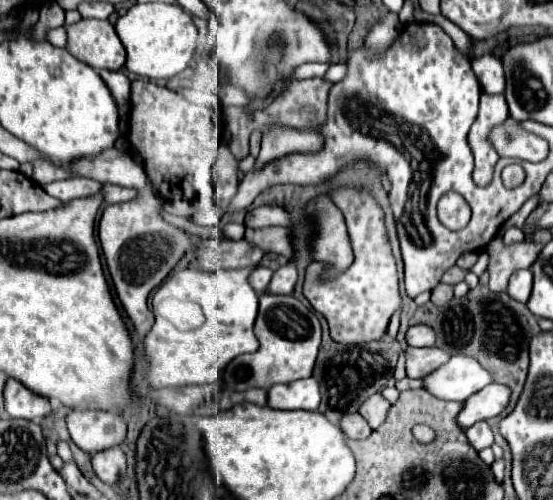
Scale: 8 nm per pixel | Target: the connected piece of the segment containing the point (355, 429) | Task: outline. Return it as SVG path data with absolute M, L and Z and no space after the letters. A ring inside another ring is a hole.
M346 413L340 419L340 429L344 431L346 437L352 437L352 439L364 439L372 433L372 429L364 421L364 417L360 417L358 413Z

